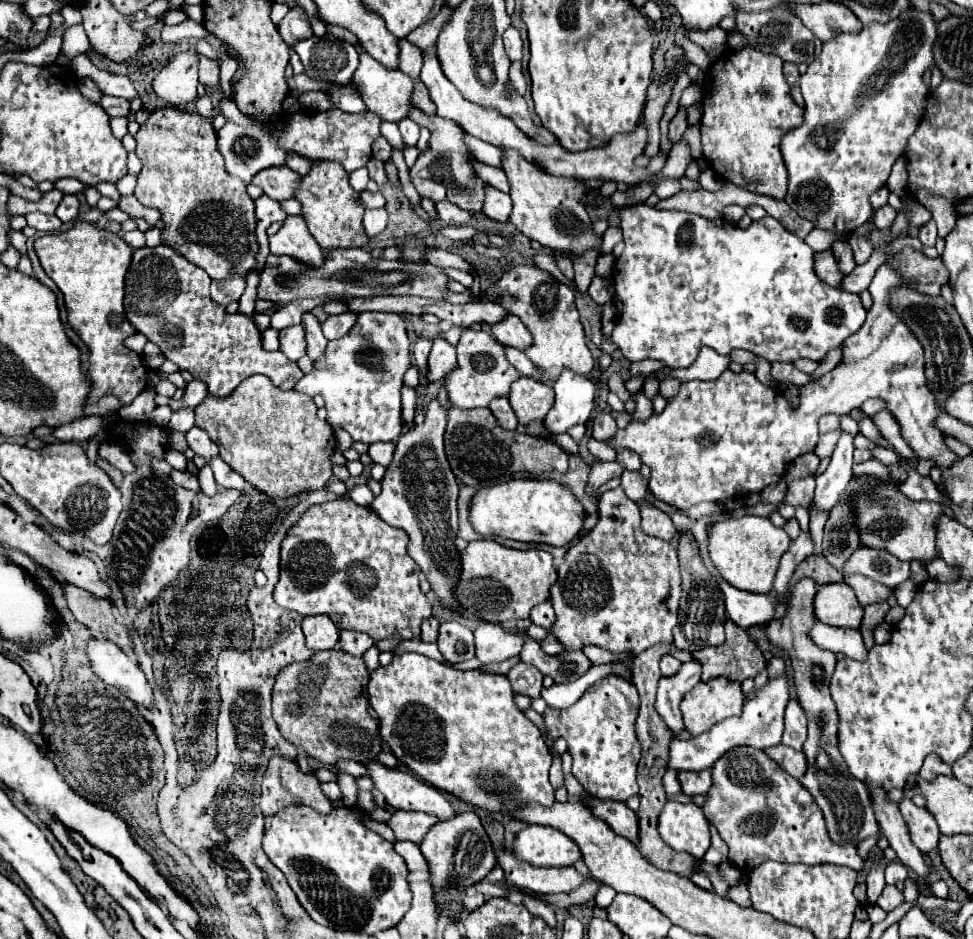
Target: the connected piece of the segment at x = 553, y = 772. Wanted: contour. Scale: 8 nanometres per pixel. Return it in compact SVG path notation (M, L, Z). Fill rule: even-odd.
M554 759L552 767L550 767L550 783L552 783L554 789L560 787L560 785L564 783L564 775L562 775L562 763L560 763L560 759Z

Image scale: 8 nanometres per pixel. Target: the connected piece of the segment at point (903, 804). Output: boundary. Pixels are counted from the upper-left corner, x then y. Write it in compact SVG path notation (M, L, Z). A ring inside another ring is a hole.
M908 797L900 801L900 811L904 815L904 821L908 823L912 843L922 853L930 853L938 845L938 837L940 837L934 815L924 807L916 807Z

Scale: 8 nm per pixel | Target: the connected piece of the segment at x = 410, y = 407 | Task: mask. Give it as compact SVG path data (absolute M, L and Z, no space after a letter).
M404 385L402 387L402 415L404 415L406 425L410 425L410 421L414 419L414 399L416 399L414 389Z

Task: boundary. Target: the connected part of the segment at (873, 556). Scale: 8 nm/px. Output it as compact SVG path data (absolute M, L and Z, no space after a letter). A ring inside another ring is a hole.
M858 547L852 557L844 563L842 575L864 575L872 581L884 583L888 587L898 587L902 581L910 577L910 563L900 561L890 555L886 549L872 549L872 547Z

